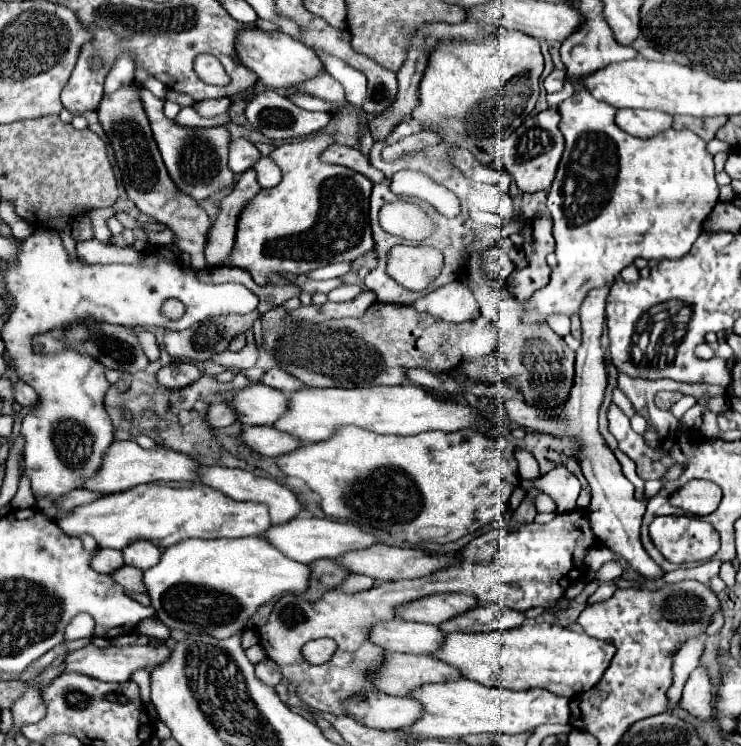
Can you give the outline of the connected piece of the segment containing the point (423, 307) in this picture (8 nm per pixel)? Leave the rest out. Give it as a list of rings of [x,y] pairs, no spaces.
[[[456,282],[426,294],[426,298],[420,298],[412,306],[418,312],[430,312],[446,322],[464,322],[478,316],[478,302],[472,290]]]

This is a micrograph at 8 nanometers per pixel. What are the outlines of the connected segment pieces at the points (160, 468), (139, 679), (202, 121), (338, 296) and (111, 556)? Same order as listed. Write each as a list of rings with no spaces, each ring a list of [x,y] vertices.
[[[114,440],[110,444],[110,448],[104,452],[102,456],[102,466],[98,468],[98,472],[90,478],[86,478],[78,488],[82,490],[92,490],[92,492],[100,492],[100,494],[110,494],[110,492],[120,492],[120,490],[128,490],[132,486],[138,484],[148,484],[148,482],[156,482],[156,480],[198,480],[198,462],[174,452],[174,450],[166,450],[166,448],[156,448],[156,450],[144,450],[138,444],[134,444],[132,440]]]
[[[138,670],[131,676],[131,680],[139,686],[140,692],[146,695],[140,695],[144,702],[150,701],[150,672],[148,670]]]
[[[184,106],[174,122],[184,128],[214,128],[214,126],[224,126],[228,122],[228,114],[216,118],[202,118],[192,106]]]
[[[344,284],[344,286],[328,292],[328,300],[330,300],[330,302],[346,302],[346,300],[350,300],[350,298],[356,298],[360,292],[362,292],[360,286]]]
[[[100,548],[94,558],[90,560],[90,566],[96,570],[96,572],[114,572],[118,570],[118,566],[122,566],[122,552],[120,550],[112,550],[112,548]]]

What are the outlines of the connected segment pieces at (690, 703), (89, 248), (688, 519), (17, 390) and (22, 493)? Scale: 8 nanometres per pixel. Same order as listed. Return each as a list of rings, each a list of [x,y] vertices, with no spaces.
[[[696,668],[696,670],[690,674],[690,678],[688,678],[686,686],[684,686],[680,704],[682,704],[688,712],[692,712],[694,716],[708,720],[708,718],[712,716],[710,698],[712,698],[712,694],[710,694],[708,674],[706,674],[704,670]]]
[[[96,238],[78,242],[76,246],[78,258],[88,264],[132,264],[138,260],[138,252],[130,246],[116,246],[116,244],[104,244]]]
[[[658,516],[658,518],[654,518],[654,522],[650,526],[650,534],[652,534],[652,540],[658,546],[658,550],[674,564],[706,562],[720,548],[718,532],[708,522],[704,522],[702,518],[696,518],[696,516]]]
[[[18,380],[18,382],[14,384],[14,402],[18,402],[20,406],[26,408],[26,406],[34,406],[36,400],[38,400],[38,396],[34,394],[34,390],[32,390],[26,382]]]
[[[24,474],[20,478],[20,486],[18,486],[18,492],[16,496],[12,498],[10,506],[14,510],[20,510],[20,508],[34,508],[34,496],[32,496],[32,490],[30,490],[30,478]]]

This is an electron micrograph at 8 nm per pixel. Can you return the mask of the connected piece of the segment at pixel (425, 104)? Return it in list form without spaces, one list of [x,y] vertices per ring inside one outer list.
[[[492,28],[492,34],[486,38],[486,42],[446,42],[446,46],[438,46],[438,50],[430,54],[430,66],[426,68],[426,74],[420,82],[420,104],[412,110],[412,116],[416,120],[424,120],[426,124],[438,124],[446,128],[450,140],[454,140],[460,148],[472,152],[482,164],[492,164],[496,160],[490,142],[492,138],[486,134],[464,132],[468,112],[472,112],[472,108],[482,100],[496,96],[504,84],[518,74],[526,74],[530,84],[538,86],[542,70],[544,58],[538,40],[518,34],[516,30],[510,32]]]

